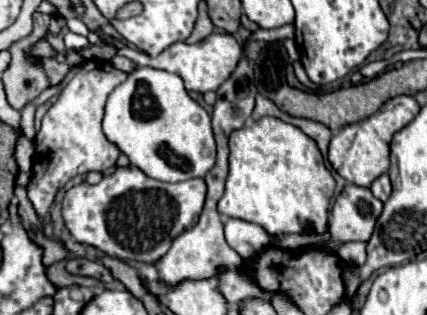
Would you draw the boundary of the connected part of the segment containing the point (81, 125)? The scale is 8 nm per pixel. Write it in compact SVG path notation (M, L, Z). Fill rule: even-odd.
M87 60L77 74L67 82L67 86L61 90L59 100L49 108L49 112L41 120L41 128L35 136L35 146L41 150L43 158L47 160L47 170L39 172L35 170L29 184L27 184L27 198L31 200L39 220L43 226L51 224L49 208L59 192L71 178L79 174L89 172L105 172L107 168L115 166L115 160L119 156L119 150L115 144L111 144L101 130L101 118L103 118L103 104L109 96L109 92L119 86L127 78L125 72L117 70L111 62L105 60Z

